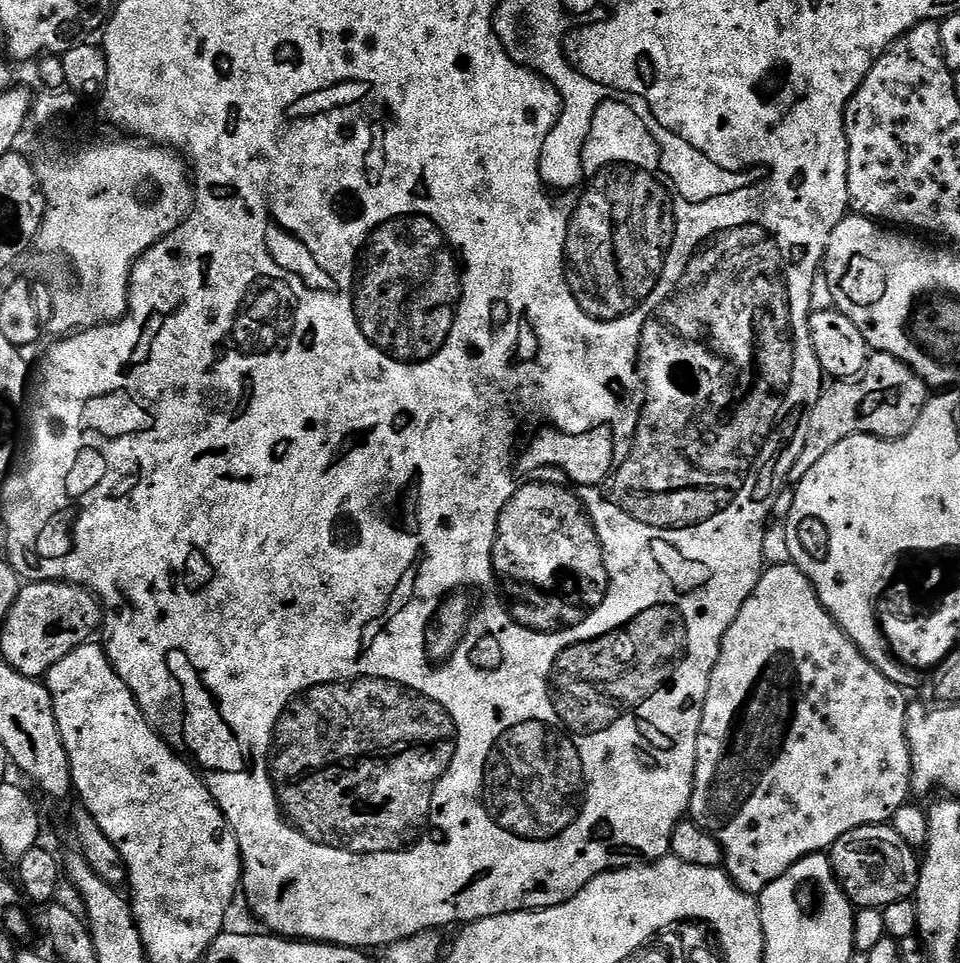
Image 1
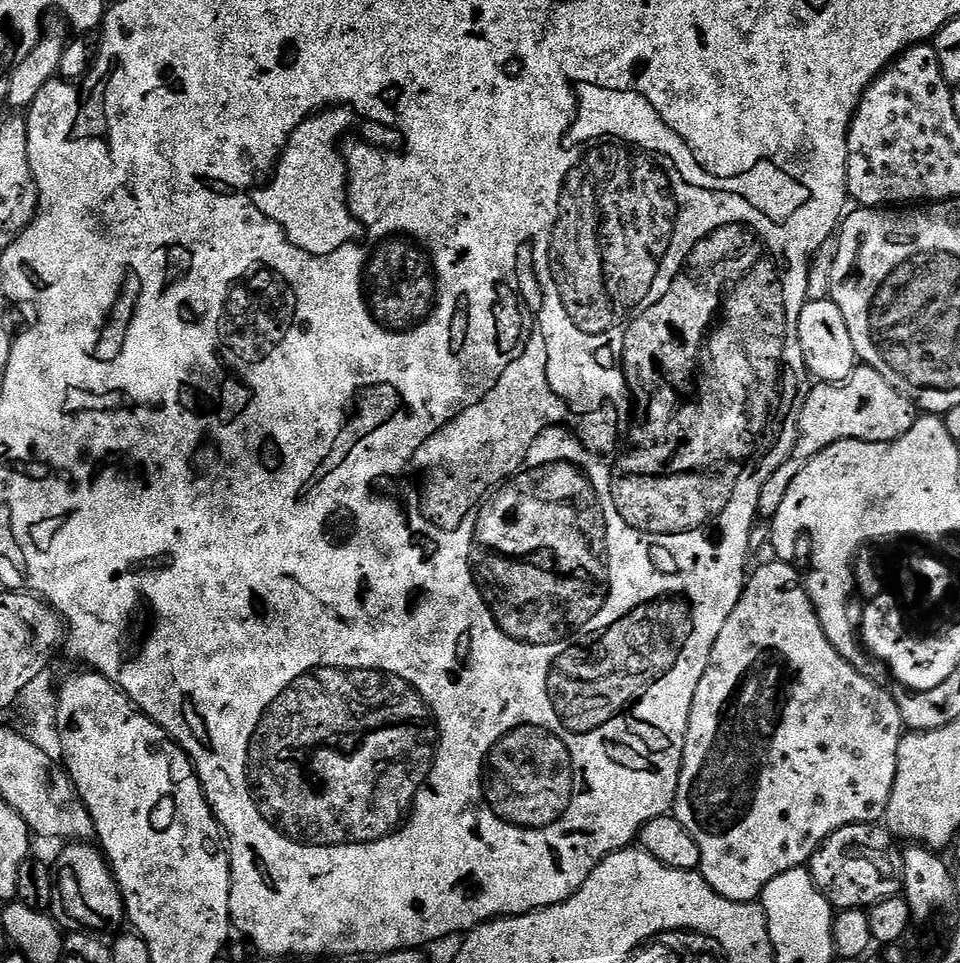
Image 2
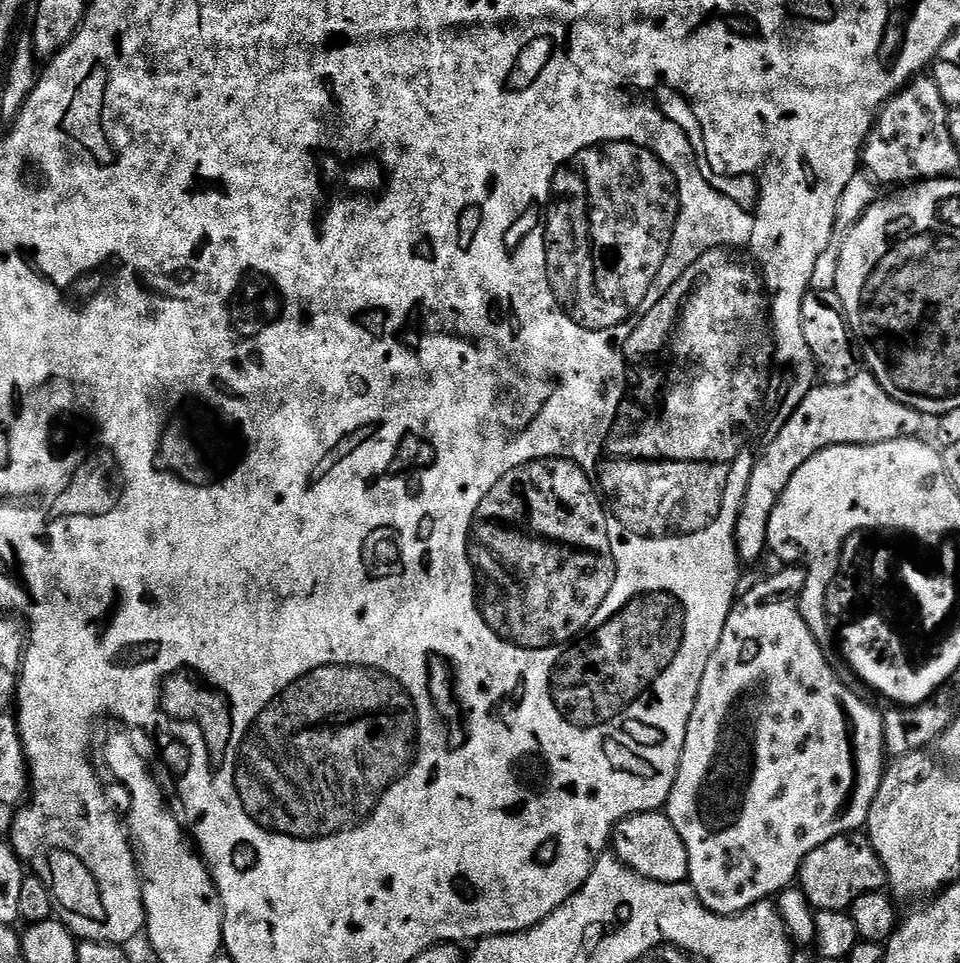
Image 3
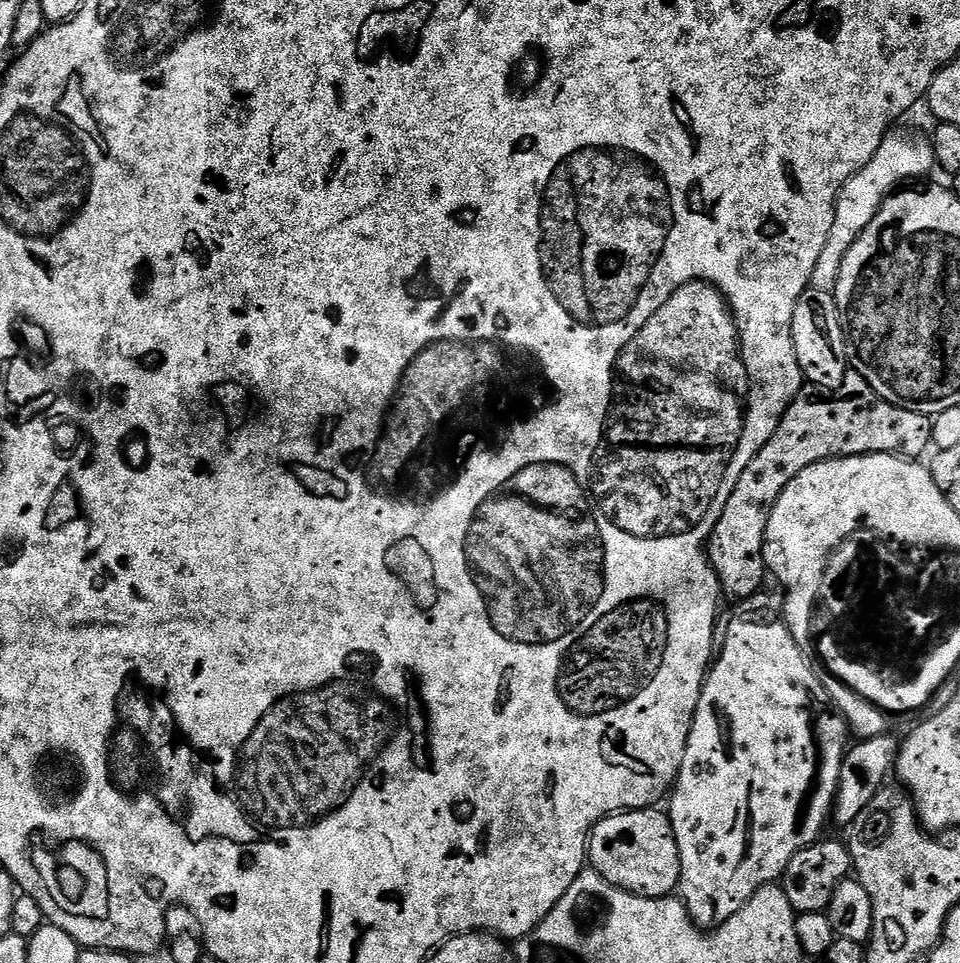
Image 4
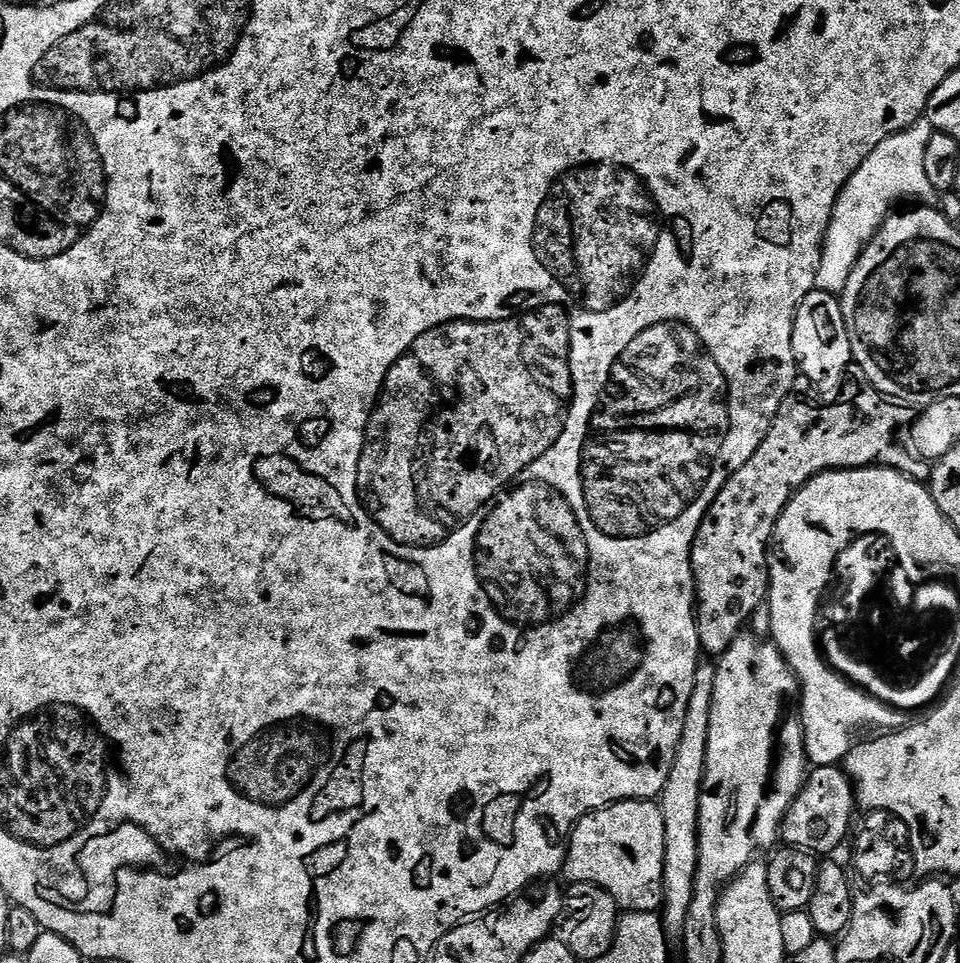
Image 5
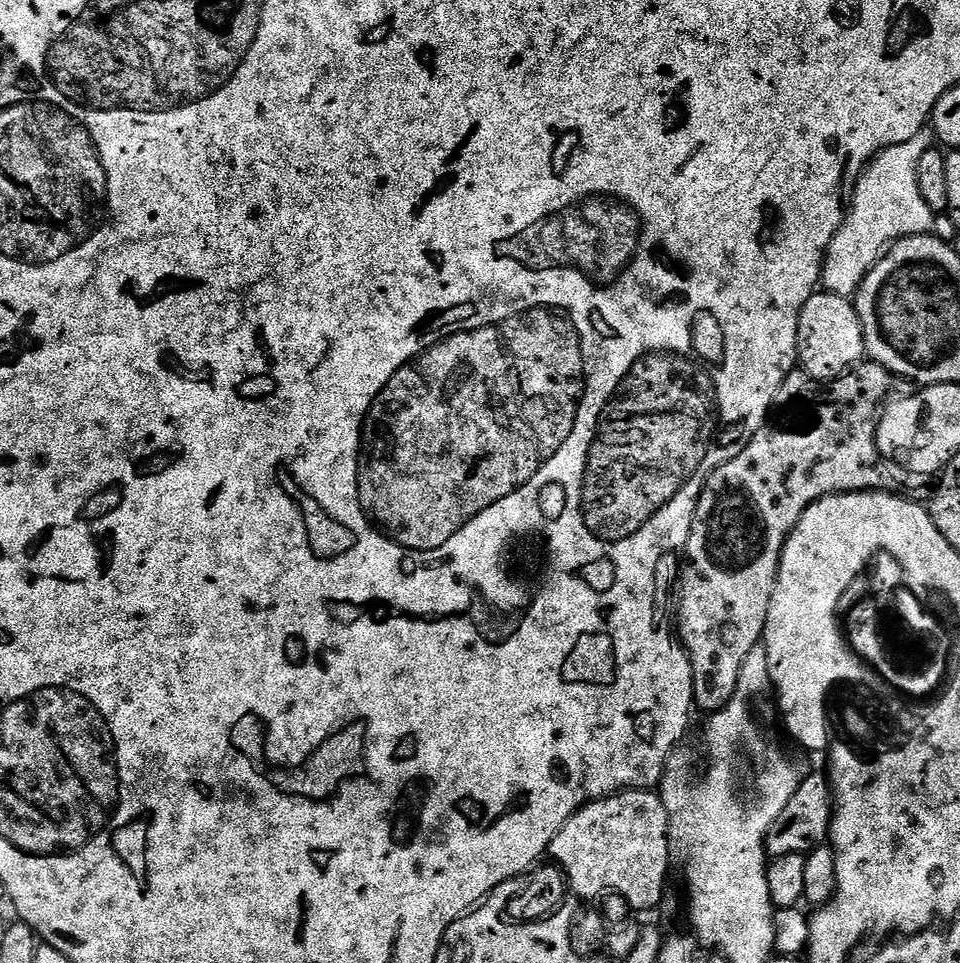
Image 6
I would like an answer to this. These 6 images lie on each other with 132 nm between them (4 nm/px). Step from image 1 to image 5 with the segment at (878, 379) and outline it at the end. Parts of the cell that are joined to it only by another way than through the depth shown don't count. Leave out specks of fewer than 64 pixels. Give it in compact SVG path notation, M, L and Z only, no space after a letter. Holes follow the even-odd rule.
M867 383L865 389L871 396L852 396L849 398L848 402L840 402L838 400L815 400L812 396L803 396L799 390L789 392L786 399L782 402L782 406L778 410L778 414L774 418L774 422L770 426L766 438L762 438L762 446L758 446L758 450L754 450L754 454L750 458L750 462L746 462L746 466L739 468L726 482L726 486L722 486L718 498L714 498L710 510L706 514L706 518L702 518L702 526L698 530L698 534L692 543L692 573L696 579L696 625L698 626L698 638L700 639L701 649L703 649L709 657L719 658L723 656L724 651L731 646L732 641L745 631L744 623L746 623L759 608L761 611L768 594L768 561L770 559L772 531L776 529L776 523L782 514L782 510L786 510L786 506L792 500L792 495L794 495L799 488L806 486L815 476L823 472L835 472L842 468L870 468L873 466L892 468L895 472L900 472L903 476L909 476L912 480L919 480L921 482L931 481L933 465L925 460L924 457L916 455L915 451L913 451L905 441L904 445L902 441L896 440L900 436L900 431L902 431L904 427L905 431L905 429L913 423L914 412L911 412L911 410L904 405L907 403L897 402L895 399L882 395L873 384Z

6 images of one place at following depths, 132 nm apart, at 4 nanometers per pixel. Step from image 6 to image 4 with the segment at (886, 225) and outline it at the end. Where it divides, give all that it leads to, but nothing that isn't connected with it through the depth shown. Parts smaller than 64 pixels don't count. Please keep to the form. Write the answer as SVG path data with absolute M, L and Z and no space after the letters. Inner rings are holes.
M889 131L882 146L878 146L874 158L870 158L870 162L866 162L866 166L862 166L862 170L858 170L858 174L854 174L854 178L850 178L842 186L836 199L834 226L830 226L830 238L814 266L811 287L835 293L838 274L842 270L842 262L850 246L854 246L866 226L874 222L884 201L903 185L900 184L903 180L919 181L916 180L919 176L924 176L931 168L937 167L932 142L927 135L916 136L912 140L910 133L896 131Z

